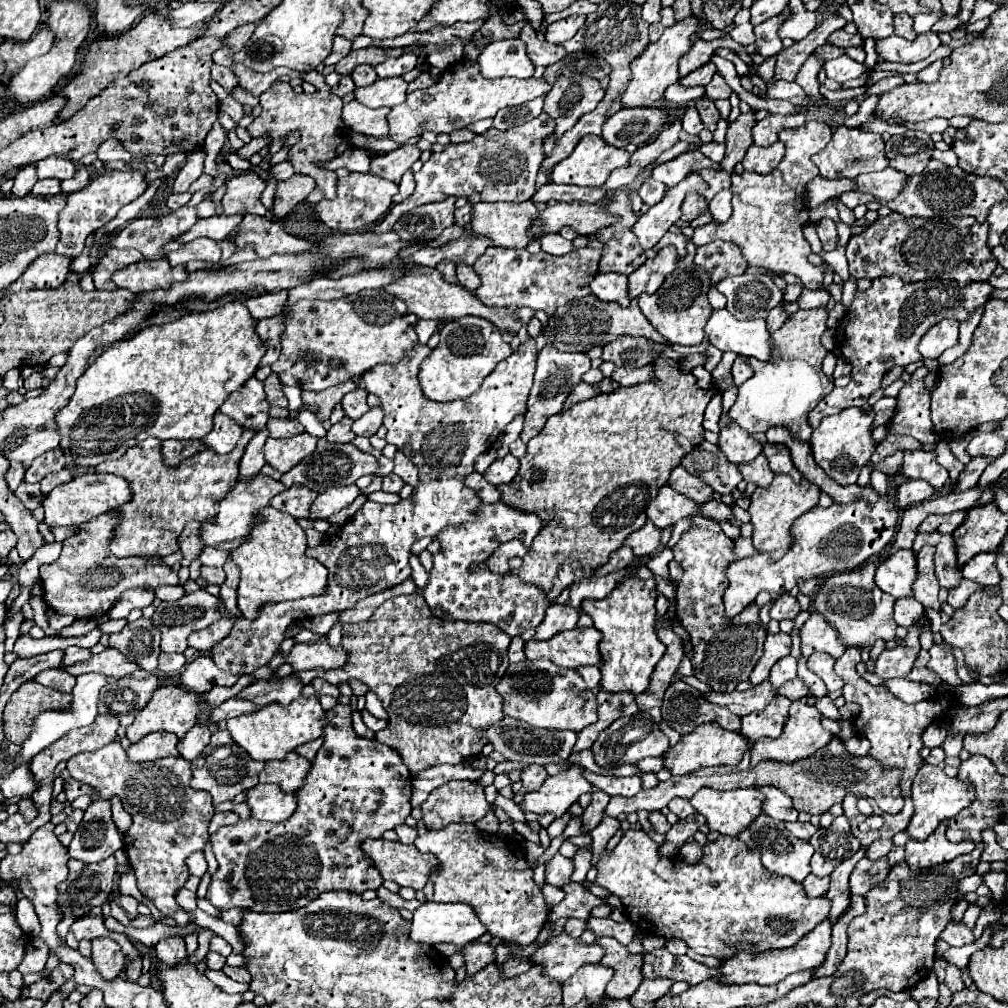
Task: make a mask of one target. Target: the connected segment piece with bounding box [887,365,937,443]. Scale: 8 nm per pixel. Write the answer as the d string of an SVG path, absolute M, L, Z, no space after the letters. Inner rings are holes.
M925 365L919 367L911 381L903 385L897 395L897 413L887 423L889 435L911 435L921 443L937 441L931 425L929 411L929 391L923 385L923 377L929 373Z

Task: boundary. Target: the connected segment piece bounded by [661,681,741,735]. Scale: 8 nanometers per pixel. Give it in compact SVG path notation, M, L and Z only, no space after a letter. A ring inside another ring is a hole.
M673 681L669 685L663 697L661 713L667 725L681 735L691 733L697 725L707 721L717 721L723 729L729 731L741 729L741 719L737 715L729 713L729 709L721 709L721 705L705 701L703 693L699 693L685 681Z

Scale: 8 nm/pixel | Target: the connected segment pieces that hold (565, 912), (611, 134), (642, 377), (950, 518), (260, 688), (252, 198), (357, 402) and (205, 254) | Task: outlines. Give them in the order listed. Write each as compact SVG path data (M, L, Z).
M569 883L563 887L565 899L555 905L549 913L549 921L557 921L559 917L577 917L577 919L589 919L591 909L599 907L603 903L601 897L595 897L589 889L585 889L581 883Z
M637 107L637 109L619 109L603 125L603 141L613 147L625 147L627 143L643 145L653 141L663 123L669 121L665 109Z
M653 363L641 367L641 369L625 369L625 367L619 367L613 371L611 375L613 381L617 381L619 385L623 387L629 387L629 385L637 385L637 383L647 383L653 379Z
M955 511L949 515L941 517L941 525L939 525L939 533L953 533L959 525L963 525L967 517L967 511Z
M291 673L283 679L257 679L249 687L245 687L239 697L249 699L257 705L265 705L271 701L277 703L291 703L297 699L303 691L303 681L297 677L297 673Z
M247 173L247 175L237 175L227 179L227 191L221 199L223 213L265 215L267 207L259 199L263 189L265 189L265 181L257 173Z
M355 389L351 393L347 393L341 401L343 409L345 409L345 415L349 415L351 419L359 419L363 413L369 411L369 405L367 405L367 391L365 389Z
M201 237L195 239L191 243L187 243L183 249L173 251L167 255L167 261L171 265L187 265L189 261L211 261L211 263L219 263L221 261L221 247L217 241Z

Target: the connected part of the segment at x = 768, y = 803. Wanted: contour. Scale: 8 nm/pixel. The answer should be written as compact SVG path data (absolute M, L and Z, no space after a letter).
M771 785L759 787L759 791L765 795L763 813L781 821L797 821L797 809L793 807L793 801L785 791Z

